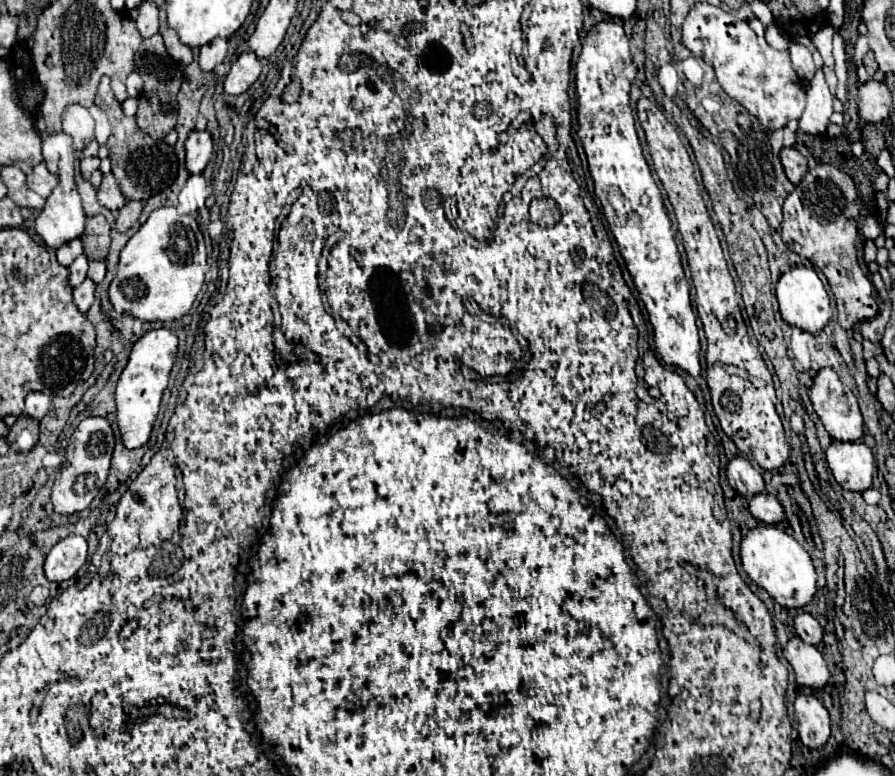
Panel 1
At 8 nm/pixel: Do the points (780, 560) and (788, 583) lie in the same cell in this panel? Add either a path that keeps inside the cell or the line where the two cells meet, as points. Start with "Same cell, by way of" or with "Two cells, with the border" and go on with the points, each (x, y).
Same cell, by way of (783, 572)

